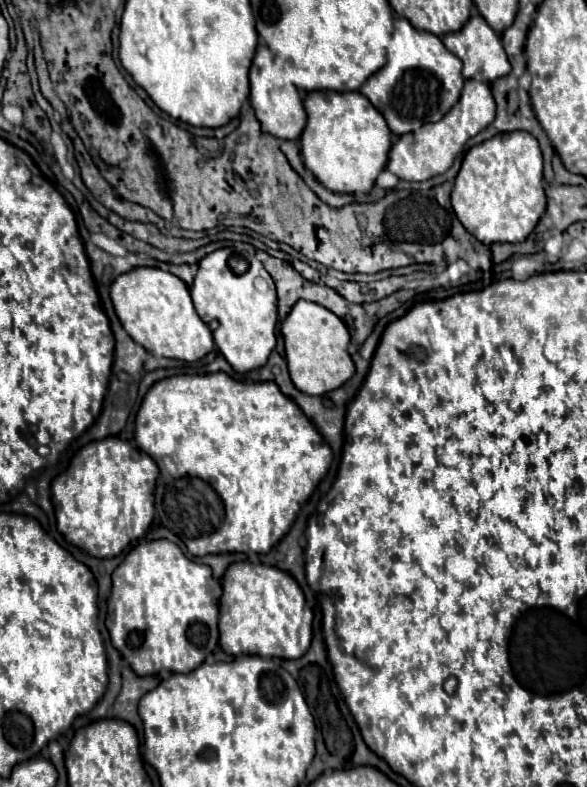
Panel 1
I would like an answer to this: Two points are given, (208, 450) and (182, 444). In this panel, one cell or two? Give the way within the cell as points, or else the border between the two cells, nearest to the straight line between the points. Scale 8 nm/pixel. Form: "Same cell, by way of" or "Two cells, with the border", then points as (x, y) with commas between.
Same cell, by way of (195, 449)

